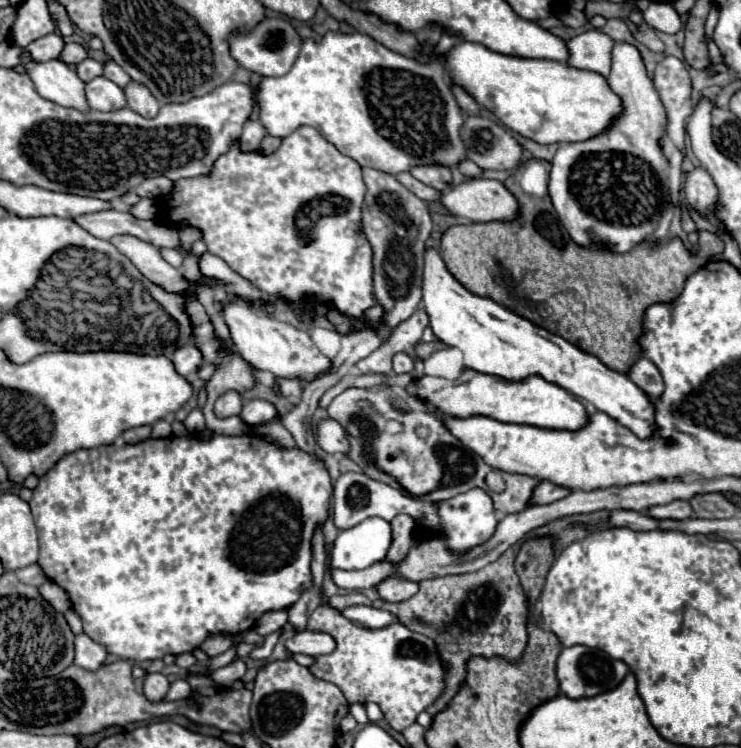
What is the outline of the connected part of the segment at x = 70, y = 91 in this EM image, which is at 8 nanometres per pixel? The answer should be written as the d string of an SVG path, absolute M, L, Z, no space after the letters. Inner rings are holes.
M24 57L24 67L36 85L36 91L62 107L72 107L82 113L90 113L92 107L86 101L86 83L62 61L34 63Z

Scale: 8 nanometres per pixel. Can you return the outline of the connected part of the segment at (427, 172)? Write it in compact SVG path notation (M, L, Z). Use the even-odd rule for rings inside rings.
M412 167L410 175L438 191L448 191L448 187L452 187L452 173L448 167Z

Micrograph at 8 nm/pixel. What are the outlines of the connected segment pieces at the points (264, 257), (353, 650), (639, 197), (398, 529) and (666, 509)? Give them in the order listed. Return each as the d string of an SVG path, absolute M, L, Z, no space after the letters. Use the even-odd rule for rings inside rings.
M298 127L292 135L282 139L282 145L278 151L274 151L272 155L260 155L260 153L242 153L238 149L238 143L234 143L232 151L228 151L228 155L222 155L210 175L202 175L200 179L180 179L176 181L174 193L170 199L166 199L162 203L162 217L176 225L190 225L190 227L198 227L204 233L204 243L208 247L210 253L222 257L238 275L246 277L250 283L254 283L258 289L262 289L264 293L268 293L272 299L284 303L298 321L304 321L310 329L314 327L324 327L330 331L336 331L336 325L328 319L328 313L334 309L340 315L352 317L352 319L366 319L366 309L376 305L374 299L374 253L372 247L368 243L368 239L362 233L362 205L364 205L364 195L366 195L366 185L362 181L362 173L360 173L360 165L356 161L352 161L350 157L344 157L338 153L336 147L332 147L332 143L328 143L318 129L314 127Z
M320 605L310 615L306 629L324 631L332 635L332 639L336 641L336 649L332 653L316 657L314 665L310 665L310 673L322 681L336 683L346 693L346 699L350 705L368 703L368 701L378 703L386 721L396 731L404 731L408 725L412 725L418 713L422 713L442 693L444 683L440 677L444 677L444 665L436 655L436 645L426 635L416 635L414 631L408 631L408 627L404 627L402 623L390 623L388 627L382 627L382 629L366 629L366 627L358 627L352 621L348 621L338 609Z
M616 43L612 49L612 73L608 75L608 83L612 91L616 91L624 103L624 115L616 119L612 131L598 135L596 139L588 139L584 143L562 143L552 161L552 177L548 183L548 191L556 213L570 233L572 241L582 247L602 245L612 253L632 251L636 245L644 243L652 231L658 227L662 213L672 207L662 193L660 181L664 179L664 171L670 169L670 161L660 147L660 139L666 135L668 115L666 109L652 85L646 77L646 69L642 57L634 45Z
M398 515L392 523L392 533L394 533L394 539L392 539L392 545L386 553L386 559L388 563L400 563L406 559L412 543L416 541L416 523L412 523L412 519L408 519L408 515Z
M676 501L676 503L668 503L668 505L658 505L658 507L650 507L646 511L648 517L652 519L674 519L674 521L682 521L682 519L690 519L692 507L688 501Z

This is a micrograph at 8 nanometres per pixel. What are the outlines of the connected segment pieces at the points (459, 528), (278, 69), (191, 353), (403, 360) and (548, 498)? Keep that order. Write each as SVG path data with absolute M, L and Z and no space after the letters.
M472 489L464 495L456 495L448 501L440 501L440 521L442 521L442 537L446 539L448 547L458 553L490 539L498 525L492 499L482 489Z
M266 17L250 33L232 35L232 39L230 39L230 51L232 51L232 57L238 61L238 65L242 65L254 73L260 73L264 77L286 75L290 71L292 63L296 63L296 59L300 55L300 47L302 47L300 35L286 19L280 19L280 17Z
M184 345L184 347L180 347L180 349L174 351L172 363L174 363L176 371L186 377L186 375L194 373L204 361L202 361L200 351L198 351L194 345Z
M398 353L394 357L394 373L410 373L414 369L414 359L408 353Z
M540 481L534 491L532 491L532 497L530 497L530 505L548 505L548 503L554 503L562 497L566 497L570 493L570 489L564 489L564 487L558 487L554 483L548 483L548 481Z

